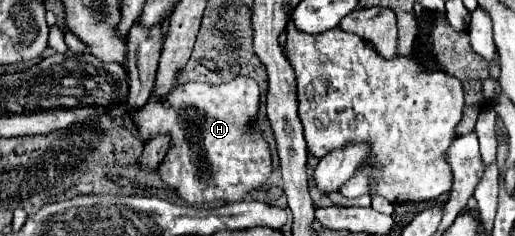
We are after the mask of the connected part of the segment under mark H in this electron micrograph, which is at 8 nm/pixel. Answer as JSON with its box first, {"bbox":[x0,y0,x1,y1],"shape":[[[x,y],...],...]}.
{"bbox":[132,76,272,202],"shape":[[[236,76],[232,82],[220,86],[198,82],[176,86],[162,102],[150,98],[132,120],[140,128],[144,142],[158,134],[172,136],[172,148],[160,162],[160,176],[164,184],[176,190],[186,202],[240,202],[252,188],[264,186],[272,170],[266,140],[260,132],[248,128],[256,118],[258,104],[258,84],[252,78]]]}

